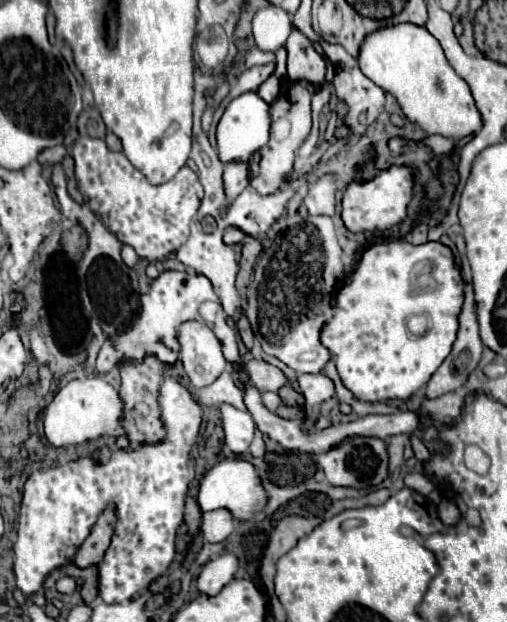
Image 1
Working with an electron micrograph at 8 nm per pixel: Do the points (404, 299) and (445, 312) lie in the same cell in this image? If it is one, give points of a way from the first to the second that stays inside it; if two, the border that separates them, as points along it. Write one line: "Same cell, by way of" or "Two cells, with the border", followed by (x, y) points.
Same cell, by way of (445, 310)

